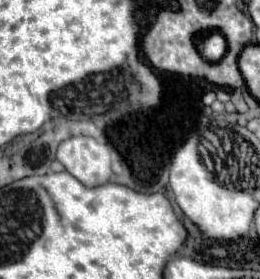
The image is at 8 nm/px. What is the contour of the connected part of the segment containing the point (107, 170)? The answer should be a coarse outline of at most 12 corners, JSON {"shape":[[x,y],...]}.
{"shape":[[72,136],[56,158],[86,186],[112,176],[110,152],[90,136]]}

